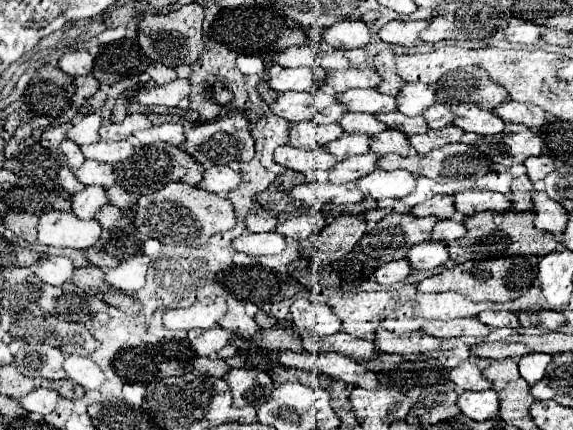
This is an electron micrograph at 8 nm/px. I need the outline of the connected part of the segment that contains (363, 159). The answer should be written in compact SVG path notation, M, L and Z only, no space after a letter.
M356 155L356 157L346 157L342 161L336 161L336 165L330 169L330 183L348 183L356 181L368 173L372 173L376 167L378 155Z

